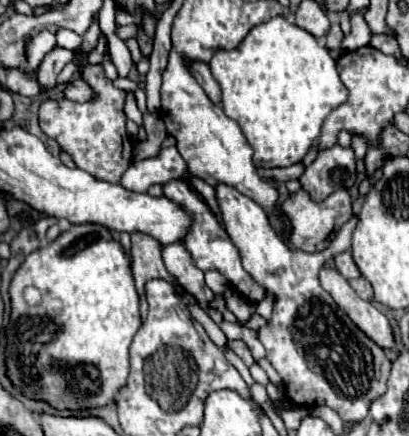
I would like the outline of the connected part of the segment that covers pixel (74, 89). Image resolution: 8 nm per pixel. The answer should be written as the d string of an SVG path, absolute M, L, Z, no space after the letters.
M75 77L75 79L71 79L69 83L63 85L63 95L71 101L89 101L93 97L89 85L79 77Z

